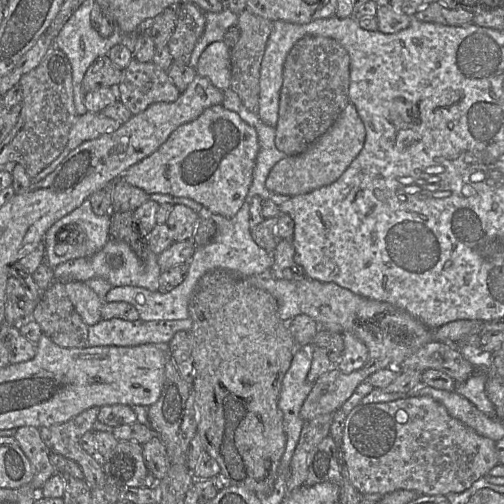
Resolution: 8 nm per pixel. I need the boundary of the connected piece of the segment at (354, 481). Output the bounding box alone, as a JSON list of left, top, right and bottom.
[339,396,500,496]

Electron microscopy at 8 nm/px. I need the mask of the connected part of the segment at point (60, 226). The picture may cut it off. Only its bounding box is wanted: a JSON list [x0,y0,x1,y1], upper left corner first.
[42,199,111,268]

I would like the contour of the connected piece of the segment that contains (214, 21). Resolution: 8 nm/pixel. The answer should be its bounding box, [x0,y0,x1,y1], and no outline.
[188,7,237,68]

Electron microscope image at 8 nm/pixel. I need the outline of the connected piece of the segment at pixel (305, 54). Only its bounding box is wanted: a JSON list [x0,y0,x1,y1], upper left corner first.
[275,36,350,156]

